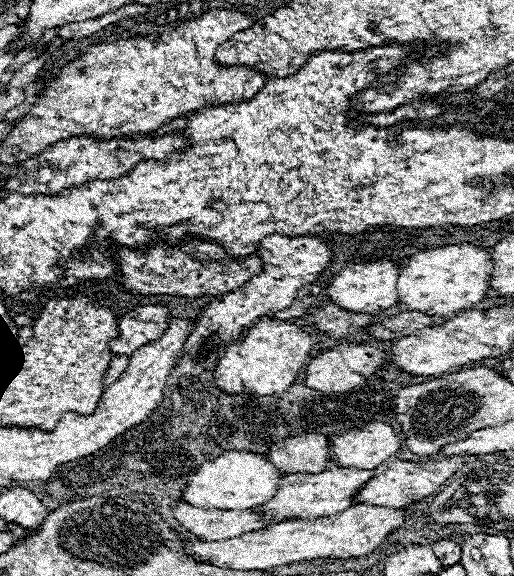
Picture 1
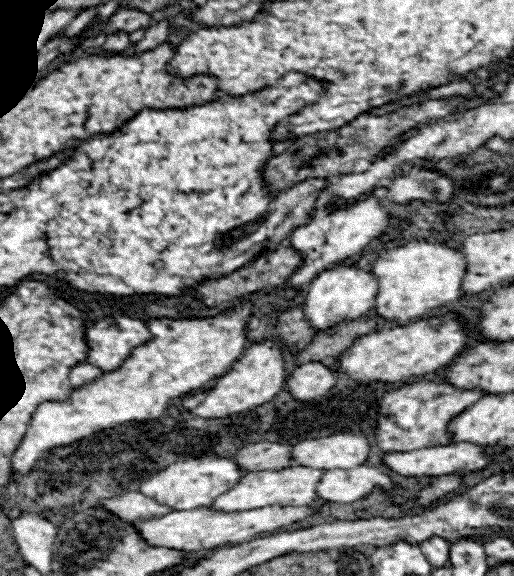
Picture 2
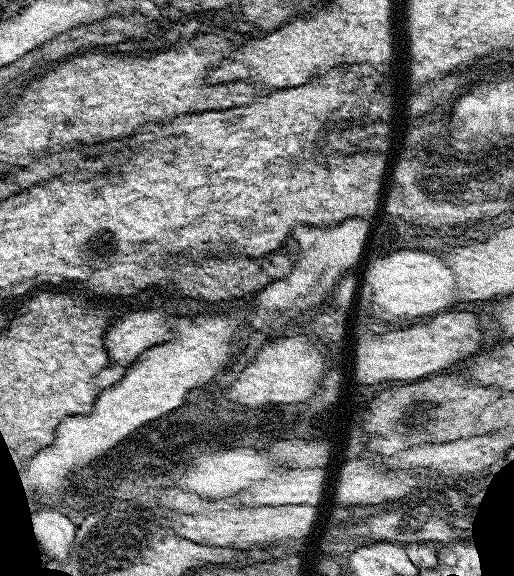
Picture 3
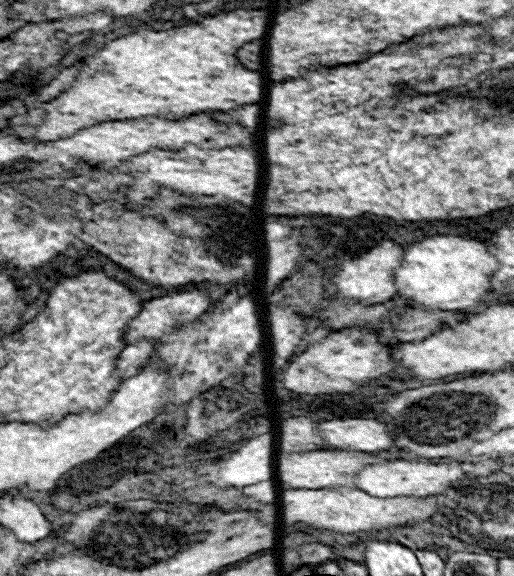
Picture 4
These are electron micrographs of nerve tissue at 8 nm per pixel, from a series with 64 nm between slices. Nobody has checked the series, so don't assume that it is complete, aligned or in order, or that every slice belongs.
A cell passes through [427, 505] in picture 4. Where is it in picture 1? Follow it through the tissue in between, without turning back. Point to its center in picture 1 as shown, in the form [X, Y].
[361, 530]

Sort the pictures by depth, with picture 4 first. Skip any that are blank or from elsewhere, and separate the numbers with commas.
4, 1, 3, 2

